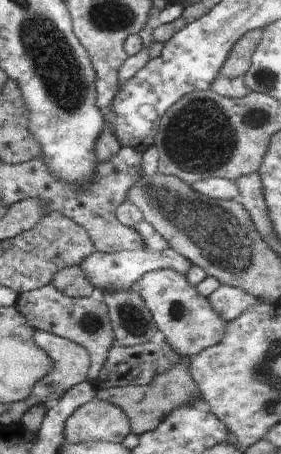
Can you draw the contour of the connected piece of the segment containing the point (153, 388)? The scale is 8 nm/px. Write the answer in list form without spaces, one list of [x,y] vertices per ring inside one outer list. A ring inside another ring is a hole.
[[[178,354],[177,364],[173,364],[167,372],[157,374],[149,384],[146,385],[133,385],[113,387],[107,389],[98,389],[96,396],[103,402],[114,404],[127,414],[129,424],[133,434],[142,435],[147,431],[155,430],[161,420],[173,412],[175,408],[185,407],[193,404],[195,400],[202,398],[202,394],[197,388],[197,383],[191,378],[189,374],[190,358],[187,356],[180,356]]]

